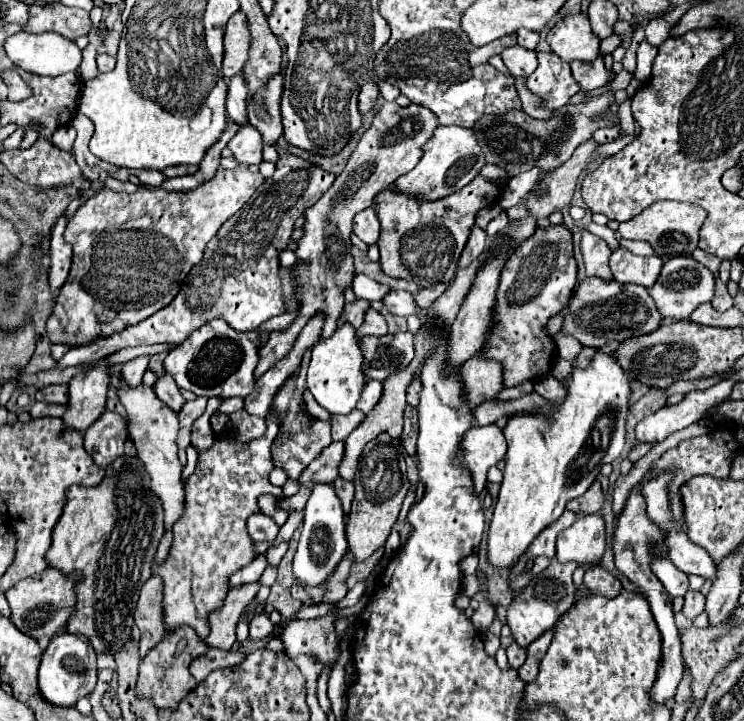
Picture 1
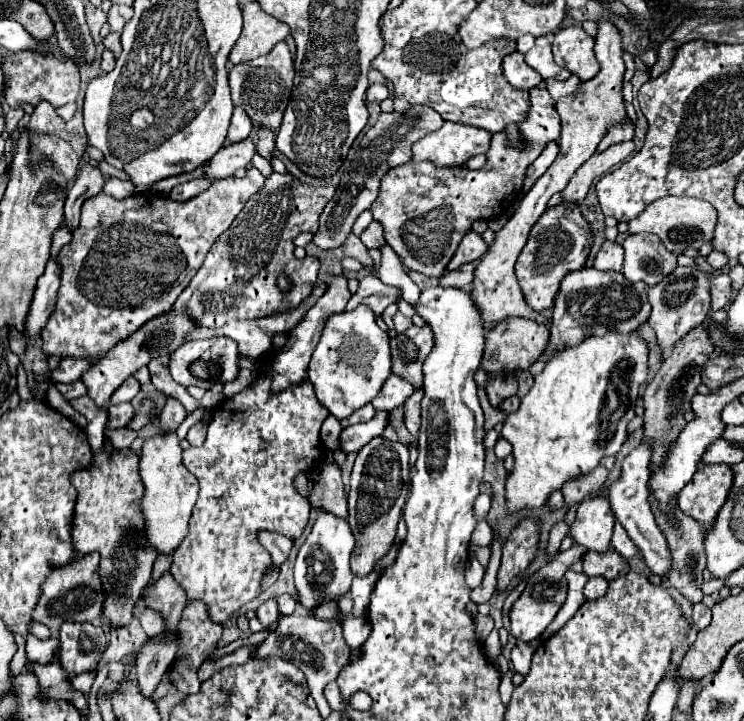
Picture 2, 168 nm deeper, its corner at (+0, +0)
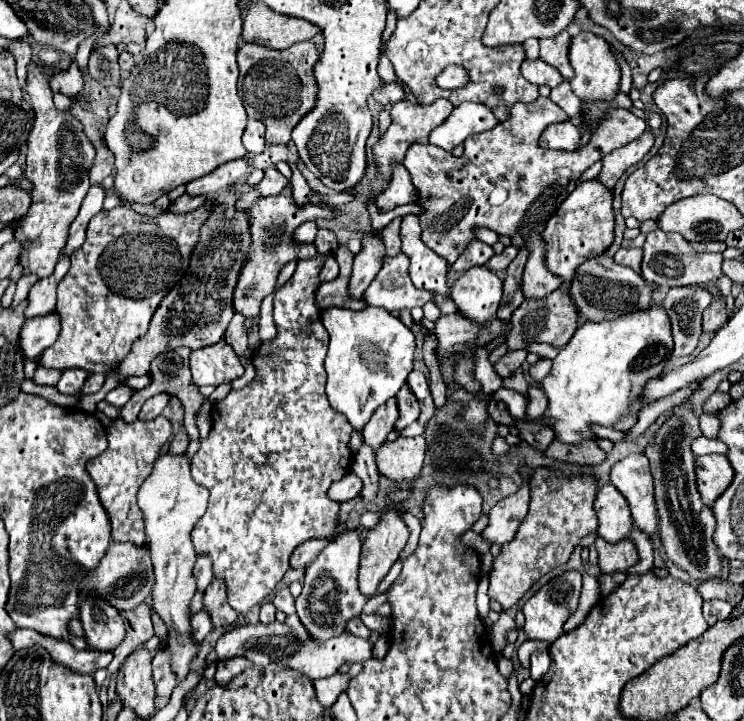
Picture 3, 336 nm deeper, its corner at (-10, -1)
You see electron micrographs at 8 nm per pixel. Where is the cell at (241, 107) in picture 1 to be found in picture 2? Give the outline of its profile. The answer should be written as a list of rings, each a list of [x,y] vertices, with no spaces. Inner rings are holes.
[[[234,108],[234,114],[230,120],[230,130],[228,130],[228,140],[240,142],[240,140],[248,138],[250,132],[252,132],[252,122],[250,122],[250,118],[246,118],[246,112]]]

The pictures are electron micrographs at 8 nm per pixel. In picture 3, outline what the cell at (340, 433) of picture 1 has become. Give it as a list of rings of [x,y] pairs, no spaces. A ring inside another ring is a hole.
[[[388,399],[376,413],[372,415],[363,429],[364,442],[373,450],[377,450],[386,441],[388,433],[394,431],[394,423],[400,417],[396,399]]]

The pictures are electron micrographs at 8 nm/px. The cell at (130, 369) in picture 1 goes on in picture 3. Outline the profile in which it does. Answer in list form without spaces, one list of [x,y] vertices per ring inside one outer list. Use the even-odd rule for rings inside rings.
[[[120,385],[120,387],[116,387],[116,389],[112,389],[108,395],[106,395],[106,403],[110,403],[110,405],[116,405],[116,407],[122,407],[124,403],[128,403],[128,399],[132,397],[132,389],[128,389],[128,387],[124,387],[124,385]]]

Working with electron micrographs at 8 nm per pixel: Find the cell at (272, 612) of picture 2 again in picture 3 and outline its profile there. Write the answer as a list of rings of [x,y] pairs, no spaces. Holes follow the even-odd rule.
[[[288,587],[280,589],[280,591],[274,595],[272,603],[276,605],[276,609],[278,609],[278,611],[284,611],[286,615],[296,613],[296,611],[294,611],[294,597],[292,597],[292,593],[290,593],[290,589],[288,589]]]

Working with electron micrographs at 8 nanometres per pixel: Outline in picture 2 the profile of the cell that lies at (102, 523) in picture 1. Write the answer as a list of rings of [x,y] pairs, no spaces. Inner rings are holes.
[[[106,442],[104,450],[94,456],[94,466],[76,472],[70,482],[78,492],[70,524],[74,552],[100,554],[100,578],[104,588],[102,620],[108,628],[126,626],[136,602],[148,586],[152,564],[158,556],[154,554],[154,546],[146,546],[146,520],[140,510],[144,484],[138,474],[138,454],[128,448],[114,450],[110,442]],[[106,450],[112,450],[112,456]]]

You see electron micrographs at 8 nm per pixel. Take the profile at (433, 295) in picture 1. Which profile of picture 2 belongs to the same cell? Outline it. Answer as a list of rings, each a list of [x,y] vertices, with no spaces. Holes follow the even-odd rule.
[[[464,264],[460,266],[458,270],[454,272],[446,272],[442,278],[440,278],[440,286],[454,286],[454,288],[460,288],[460,290],[468,290],[472,286],[472,278],[474,278],[474,264]]]

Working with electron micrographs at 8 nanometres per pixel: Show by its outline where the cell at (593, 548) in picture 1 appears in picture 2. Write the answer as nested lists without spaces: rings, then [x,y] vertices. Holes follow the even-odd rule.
[[[586,498],[578,510],[576,520],[570,524],[568,534],[572,536],[574,544],[584,546],[586,550],[606,552],[610,546],[614,528],[614,512],[606,498]]]

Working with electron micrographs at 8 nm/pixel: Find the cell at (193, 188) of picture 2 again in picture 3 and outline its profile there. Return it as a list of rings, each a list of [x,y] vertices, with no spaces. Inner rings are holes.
[[[182,195],[182,197],[178,197],[172,205],[170,205],[170,213],[190,213],[190,211],[194,211],[194,209],[198,209],[200,205],[204,205],[204,201],[206,201],[206,197],[204,195],[198,195],[198,197],[188,197],[188,195]]]

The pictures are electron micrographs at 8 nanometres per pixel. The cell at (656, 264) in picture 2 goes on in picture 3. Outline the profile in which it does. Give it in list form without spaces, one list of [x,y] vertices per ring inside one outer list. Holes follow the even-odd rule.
[[[660,229],[646,235],[642,277],[648,283],[660,287],[684,287],[692,283],[708,283],[722,277],[722,253],[690,253],[690,243],[676,233],[664,233]]]

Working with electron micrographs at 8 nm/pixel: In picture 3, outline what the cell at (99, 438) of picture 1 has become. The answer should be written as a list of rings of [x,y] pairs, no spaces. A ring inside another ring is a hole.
[[[158,393],[158,395],[150,397],[150,399],[144,403],[142,411],[140,411],[140,419],[156,419],[156,417],[164,411],[164,407],[168,405],[170,399],[172,399],[170,393]]]

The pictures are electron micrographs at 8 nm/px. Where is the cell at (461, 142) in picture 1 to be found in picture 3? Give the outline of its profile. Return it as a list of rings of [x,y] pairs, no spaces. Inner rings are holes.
[[[466,101],[454,107],[450,117],[430,133],[430,143],[436,143],[444,151],[452,151],[456,145],[462,145],[470,135],[488,131],[496,125],[498,119],[486,105]]]

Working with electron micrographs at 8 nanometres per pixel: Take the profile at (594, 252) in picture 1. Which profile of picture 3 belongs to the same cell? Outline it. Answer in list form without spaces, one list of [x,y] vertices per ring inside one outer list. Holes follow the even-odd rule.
[[[620,249],[614,255],[616,263],[622,263],[630,269],[634,269],[636,273],[640,273],[640,263],[642,263],[642,249]]]

